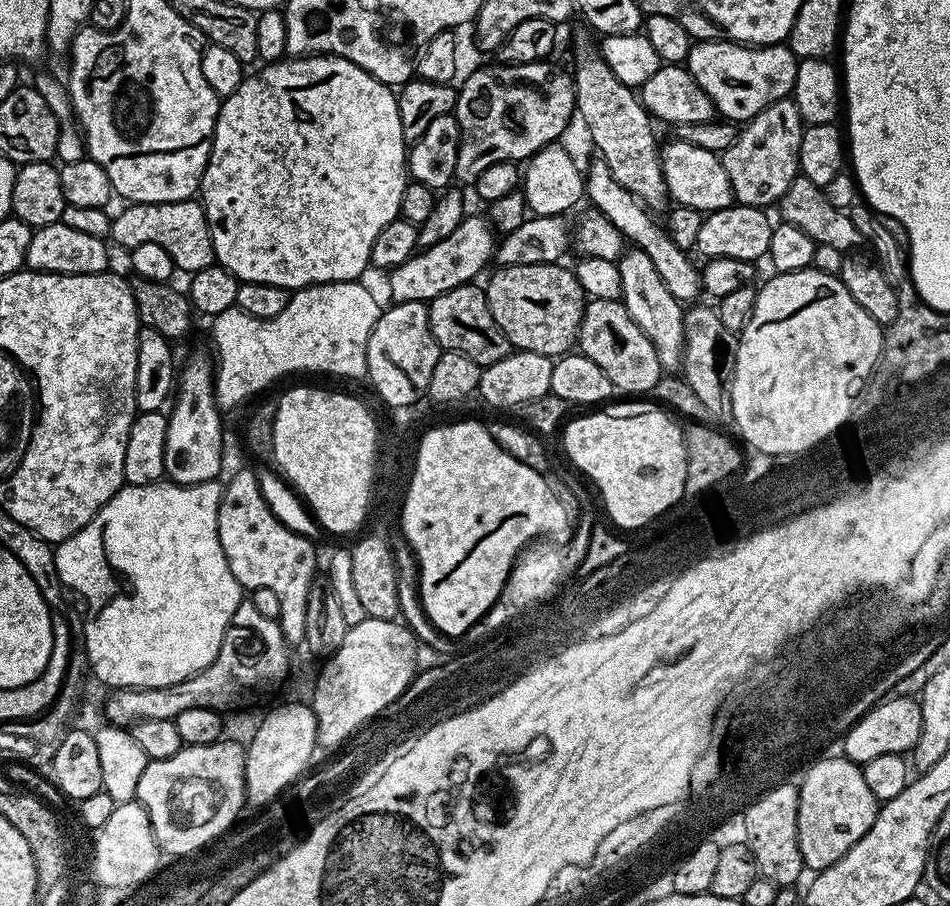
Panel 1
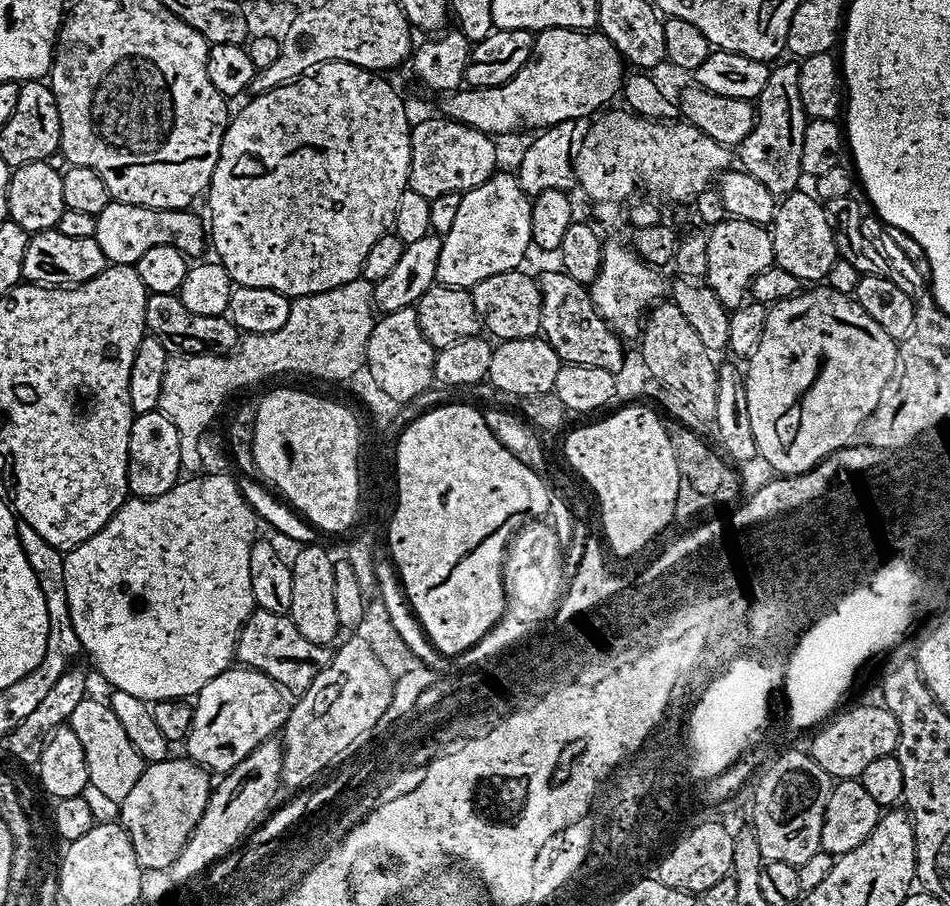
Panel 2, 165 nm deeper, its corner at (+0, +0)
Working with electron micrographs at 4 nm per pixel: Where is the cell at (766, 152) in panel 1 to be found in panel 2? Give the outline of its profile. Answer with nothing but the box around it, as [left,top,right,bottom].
[738,63,809,198]

